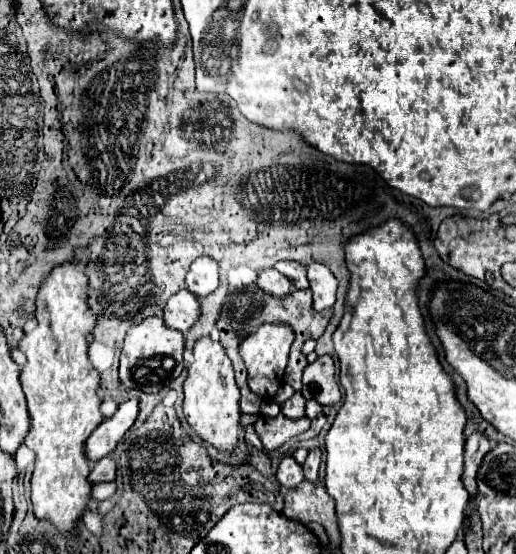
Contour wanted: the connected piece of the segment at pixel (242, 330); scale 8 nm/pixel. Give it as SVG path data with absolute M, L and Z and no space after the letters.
M242 288L242 290L236 290L236 292L230 292L224 300L224 306L222 306L222 312L220 312L220 318L216 322L218 326L218 332L220 332L220 342L226 350L226 354L230 356L232 364L234 364L234 372L236 372L236 384L240 388L240 412L242 414L256 414L260 412L260 405L262 398L250 392L248 390L248 384L246 384L246 366L238 354L238 346L240 342L256 332L256 328L260 324L266 324L266 322L290 322L296 330L296 340L292 344L292 350L290 350L290 362L288 362L288 370L286 370L286 382L294 388L294 390L302 390L302 370L306 368L306 356L302 354L302 344L310 338L318 340L328 322L332 318L332 312L330 310L322 310L322 312L316 312L312 306L310 306L310 290L294 290L290 292L288 296L284 298L278 298L278 296L272 296L260 288Z

